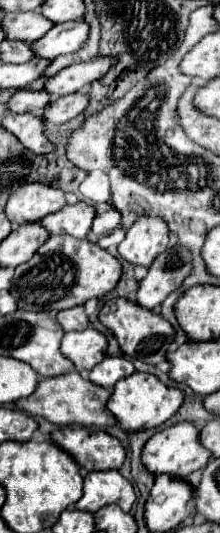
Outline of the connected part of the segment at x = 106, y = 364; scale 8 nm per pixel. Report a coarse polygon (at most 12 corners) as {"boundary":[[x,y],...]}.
{"boundary":[[106,357],[90,371],[90,381],[112,389],[134,373],[126,357]]}

